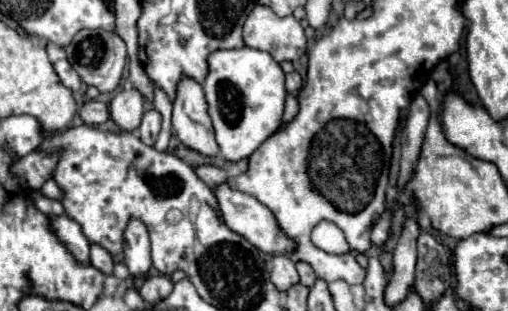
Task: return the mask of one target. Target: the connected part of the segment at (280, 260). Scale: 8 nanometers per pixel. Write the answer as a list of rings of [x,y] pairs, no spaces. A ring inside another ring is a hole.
[[[275,255],[271,261],[271,279],[279,291],[287,291],[293,283],[299,283],[299,273],[289,255]]]

